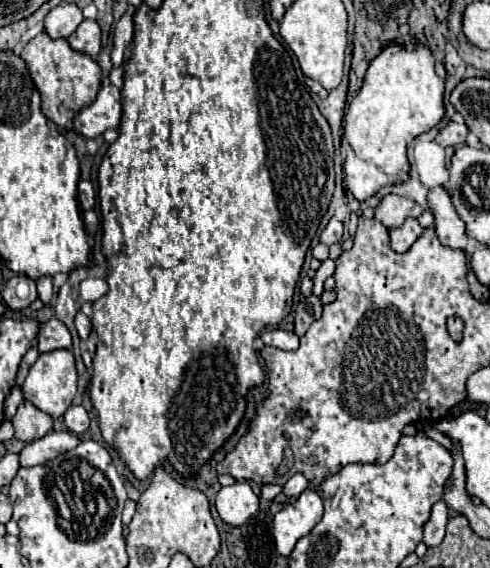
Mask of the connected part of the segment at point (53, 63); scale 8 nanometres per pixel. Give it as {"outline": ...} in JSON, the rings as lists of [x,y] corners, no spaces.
{"outline":[[[45,31],[27,43],[19,57],[27,63],[29,75],[41,95],[41,111],[45,117],[63,129],[71,129],[75,113],[83,105],[95,101],[101,89],[101,67],[97,61],[81,51],[75,51],[67,39],[51,39]]]}

